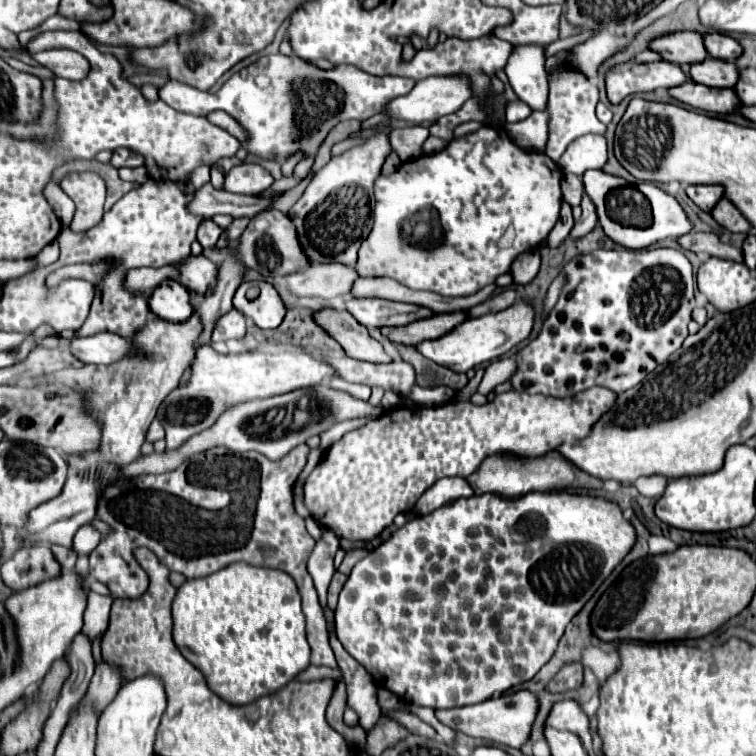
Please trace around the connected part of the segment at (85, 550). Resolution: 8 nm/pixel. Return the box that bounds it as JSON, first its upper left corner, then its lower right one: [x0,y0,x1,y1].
[72,524,100,554]

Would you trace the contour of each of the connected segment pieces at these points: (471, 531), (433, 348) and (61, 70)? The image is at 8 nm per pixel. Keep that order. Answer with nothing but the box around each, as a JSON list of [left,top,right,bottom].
[[336,492,636,710],[416,300,534,372],[32,50,90,80]]

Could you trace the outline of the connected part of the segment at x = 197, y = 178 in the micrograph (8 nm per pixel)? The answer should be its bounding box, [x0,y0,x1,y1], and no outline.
[191,166,210,190]

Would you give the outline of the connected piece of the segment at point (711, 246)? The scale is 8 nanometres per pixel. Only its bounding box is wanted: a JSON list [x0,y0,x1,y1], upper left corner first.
[680,232,744,262]

